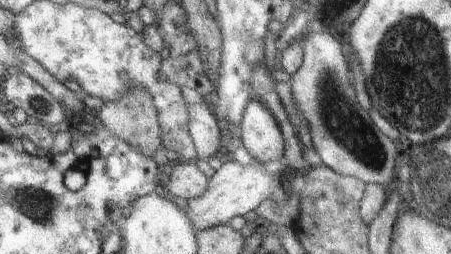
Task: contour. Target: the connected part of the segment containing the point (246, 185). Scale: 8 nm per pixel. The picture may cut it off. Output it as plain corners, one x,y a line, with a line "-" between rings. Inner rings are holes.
223,157
223,165
215,171
215,175
209,179
208,192
203,197
184,202
189,213
189,219
193,221
193,227
197,230
205,230
213,225
225,225
237,217
254,211
265,199
277,195
281,186
281,174
272,173
263,163
253,159
249,165
239,163
239,159

